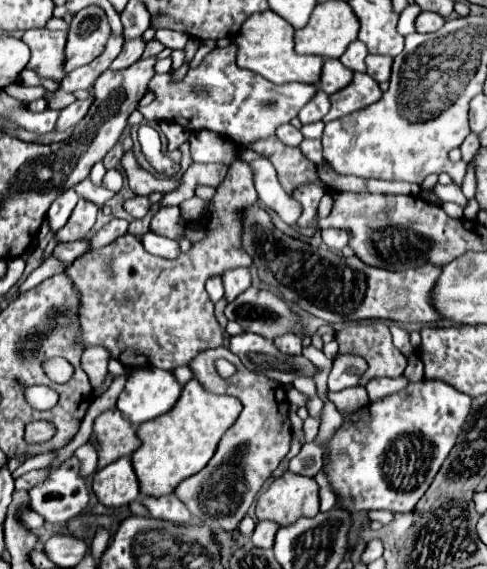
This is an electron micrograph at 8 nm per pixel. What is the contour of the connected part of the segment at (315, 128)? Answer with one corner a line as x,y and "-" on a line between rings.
319,121
319,123
309,123
309,125
303,125
301,127
301,133
305,135
305,139
321,139
321,133
323,133
323,123

